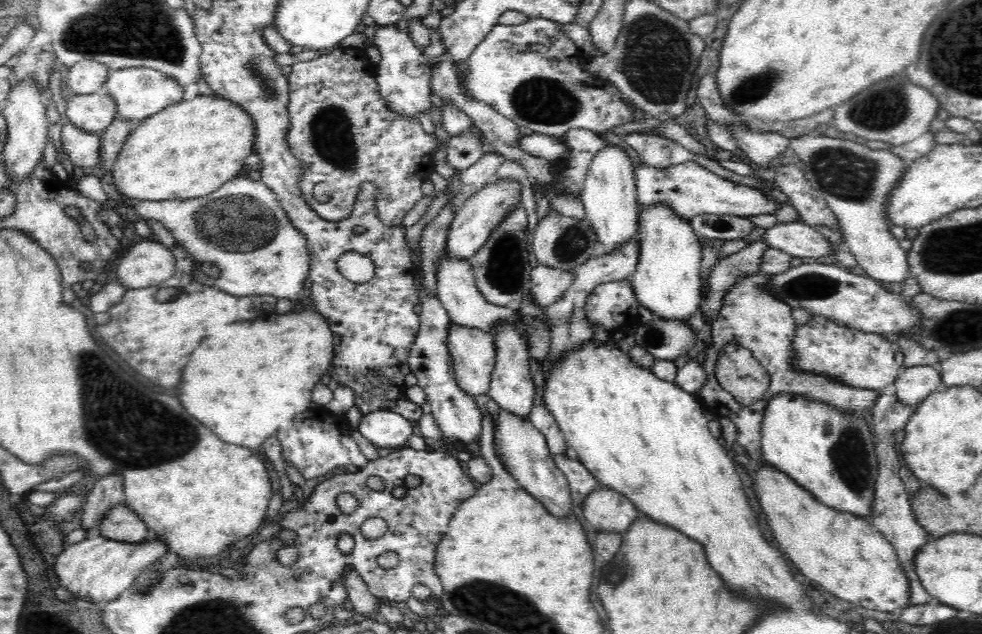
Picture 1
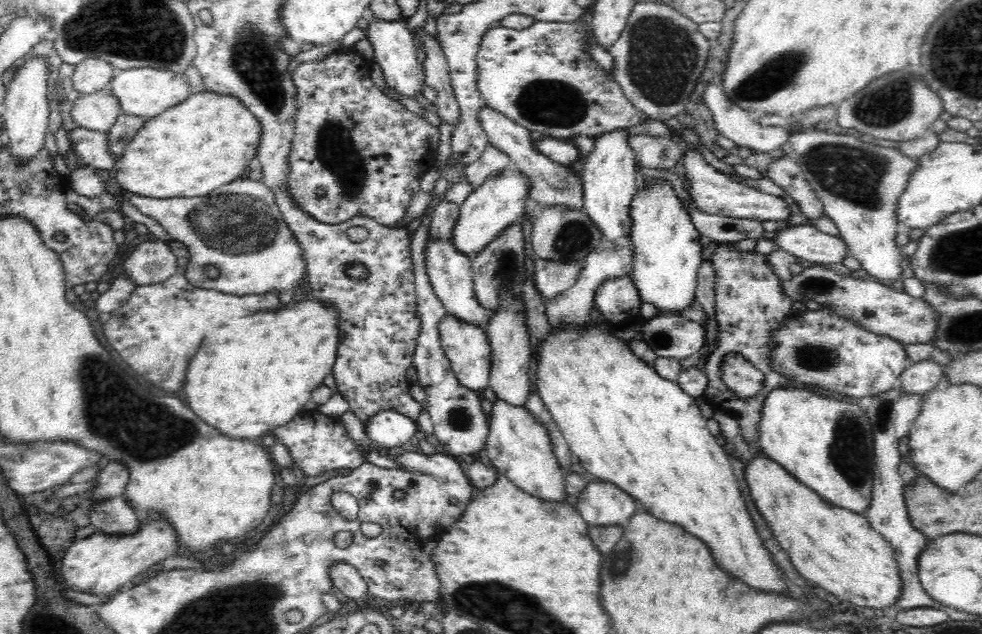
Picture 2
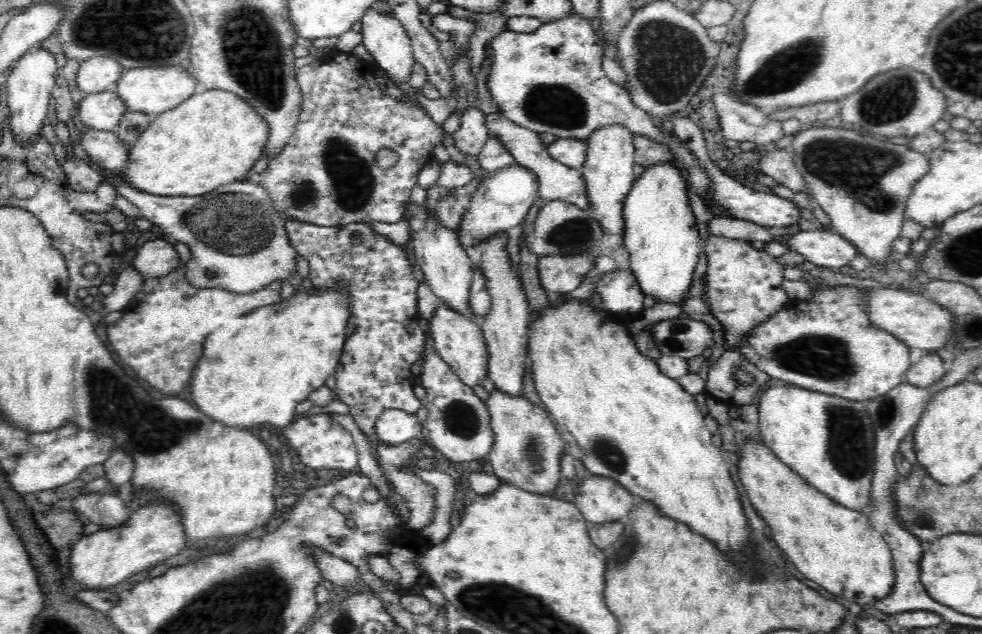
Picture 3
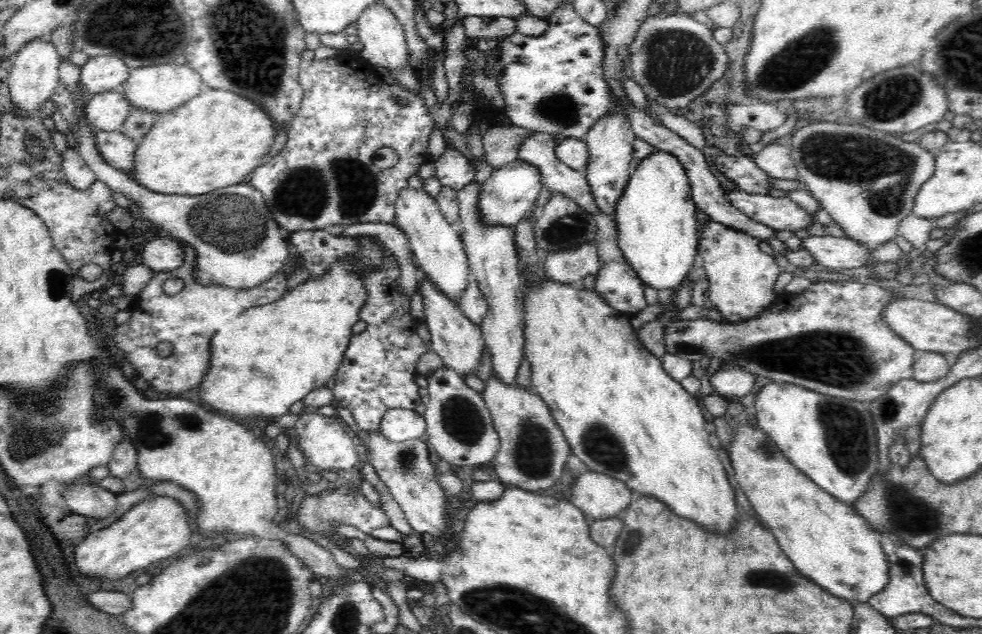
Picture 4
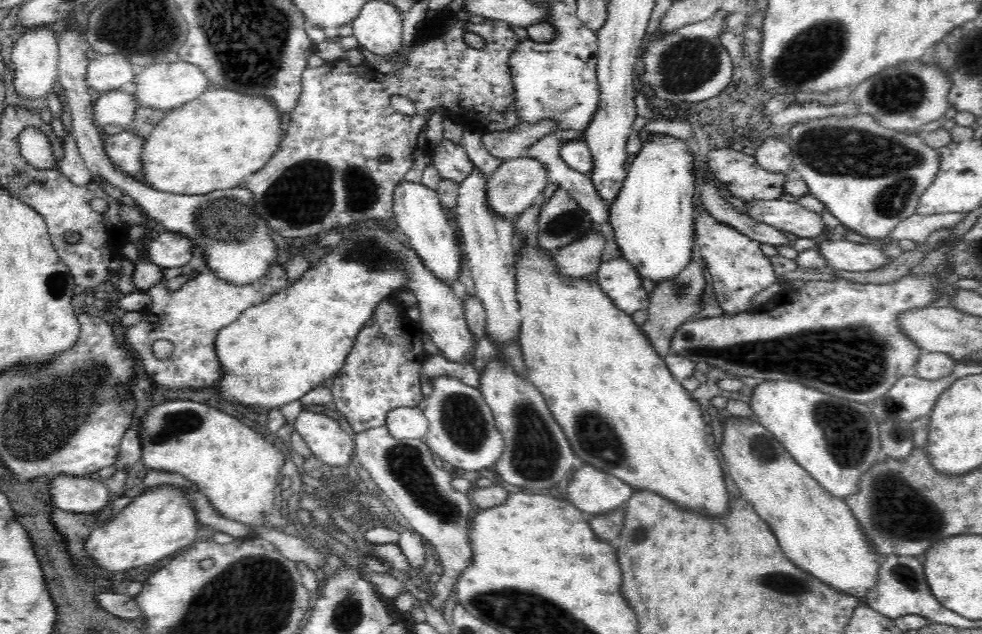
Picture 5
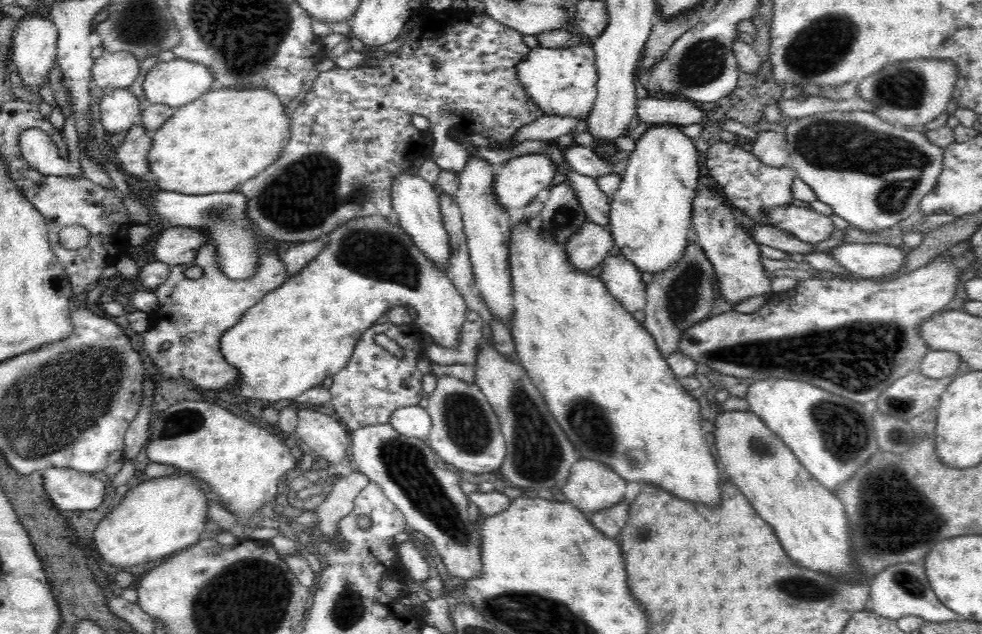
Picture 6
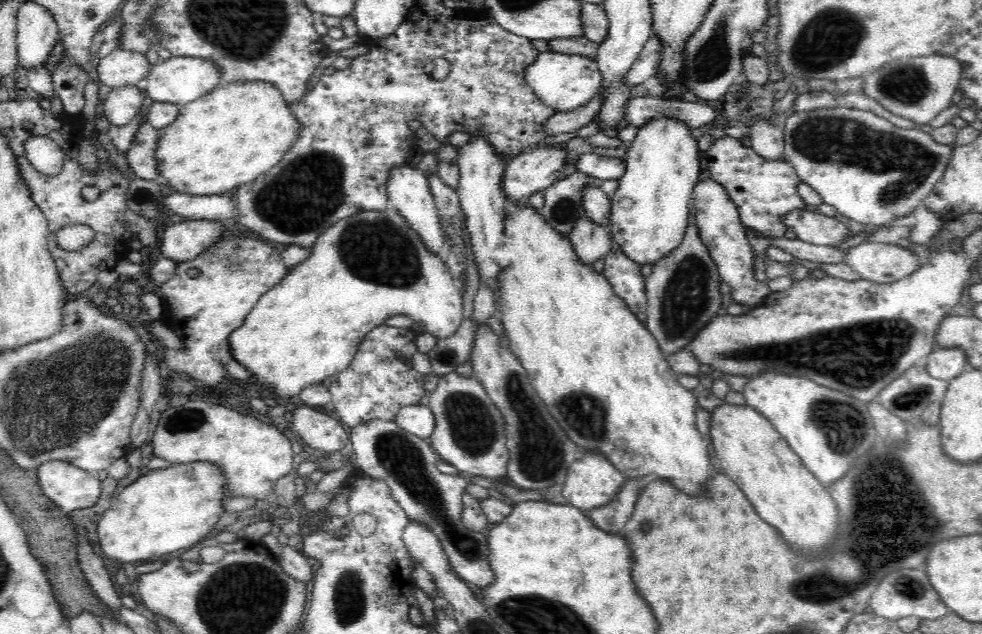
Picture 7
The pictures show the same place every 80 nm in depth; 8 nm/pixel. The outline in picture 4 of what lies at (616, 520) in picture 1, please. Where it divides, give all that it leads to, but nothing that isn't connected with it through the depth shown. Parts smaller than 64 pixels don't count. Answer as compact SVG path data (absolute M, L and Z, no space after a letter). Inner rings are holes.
M592 470L575 476L568 490L571 503L594 520L621 516L635 497L621 480Z

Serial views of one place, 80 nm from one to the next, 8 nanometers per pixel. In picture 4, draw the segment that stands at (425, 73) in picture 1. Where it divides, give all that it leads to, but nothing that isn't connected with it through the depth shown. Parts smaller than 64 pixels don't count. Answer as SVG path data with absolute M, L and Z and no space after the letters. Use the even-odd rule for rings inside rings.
M374 2L365 8L354 25L357 28L360 44L364 46L360 56L365 61L370 62L372 67L398 70L408 64L408 45L406 44L405 30L395 14L382 2Z

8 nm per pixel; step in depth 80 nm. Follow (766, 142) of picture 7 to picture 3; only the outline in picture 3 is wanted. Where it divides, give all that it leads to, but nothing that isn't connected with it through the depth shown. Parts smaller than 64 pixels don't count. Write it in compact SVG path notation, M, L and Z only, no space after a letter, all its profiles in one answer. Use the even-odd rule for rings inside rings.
M774 149L770 152L762 152L759 162L761 172L771 176L776 182L794 192L808 194L807 185L795 165L793 153L787 149Z

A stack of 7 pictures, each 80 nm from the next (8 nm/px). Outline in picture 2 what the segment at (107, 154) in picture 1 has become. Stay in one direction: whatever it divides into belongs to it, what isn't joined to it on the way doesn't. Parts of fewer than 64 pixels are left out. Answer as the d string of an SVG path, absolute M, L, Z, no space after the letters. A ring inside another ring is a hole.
M120 113L116 122L106 131L109 151L114 156L121 157L126 146L130 144L135 134L138 134L147 119L145 116Z

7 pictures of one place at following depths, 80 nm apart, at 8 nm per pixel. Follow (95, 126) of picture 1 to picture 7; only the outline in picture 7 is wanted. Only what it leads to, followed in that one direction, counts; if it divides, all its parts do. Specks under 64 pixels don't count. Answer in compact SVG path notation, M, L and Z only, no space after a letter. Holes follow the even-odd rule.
M138 85L114 88L103 102L103 116L112 126L126 126L141 114L142 94Z

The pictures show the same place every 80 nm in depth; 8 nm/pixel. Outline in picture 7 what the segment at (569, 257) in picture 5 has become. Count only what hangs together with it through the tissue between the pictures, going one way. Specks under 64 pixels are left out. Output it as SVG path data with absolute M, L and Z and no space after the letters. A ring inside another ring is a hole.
M586 216L578 218L568 237L578 261L584 265L604 258L615 247L608 227L596 224Z

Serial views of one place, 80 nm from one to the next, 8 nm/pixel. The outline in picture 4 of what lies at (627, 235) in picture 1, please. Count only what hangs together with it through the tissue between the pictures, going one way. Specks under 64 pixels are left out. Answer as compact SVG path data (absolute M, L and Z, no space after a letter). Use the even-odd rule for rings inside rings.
M612 112L608 116L604 116L602 120L598 120L592 128L590 128L584 141L588 145L590 160L588 166L581 172L587 178L590 190L594 195L595 203L599 206L601 212L611 216L614 219L614 210L616 204L622 196L623 190L630 180L632 170L630 170L630 162L632 162L632 144L635 134L627 120L625 114L621 112Z

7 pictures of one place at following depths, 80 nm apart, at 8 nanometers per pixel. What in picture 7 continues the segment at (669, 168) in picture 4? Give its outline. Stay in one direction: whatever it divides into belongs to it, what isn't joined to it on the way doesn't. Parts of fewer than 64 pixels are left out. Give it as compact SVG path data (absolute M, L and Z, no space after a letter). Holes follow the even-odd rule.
M654 118L639 127L635 139L629 146L625 161L625 173L617 180L618 186L611 198L611 213L608 231L614 245L621 249L630 261L638 265L654 264L670 254L684 238L688 228L688 218L692 208L693 188L700 174L701 151L697 139L692 137L692 129L676 118Z

